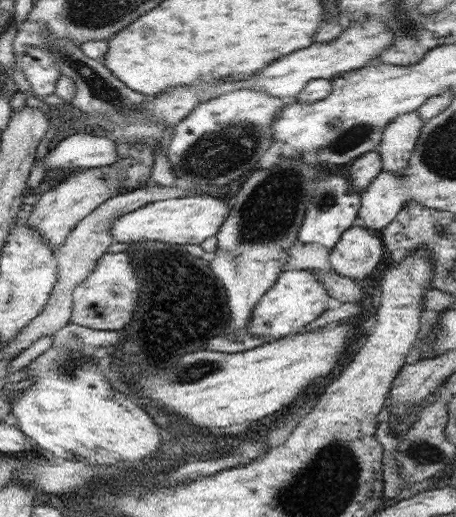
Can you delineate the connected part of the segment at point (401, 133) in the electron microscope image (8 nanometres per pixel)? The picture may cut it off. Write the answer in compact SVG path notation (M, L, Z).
M417 111L398 115L388 123L380 143L383 171L404 175L425 122Z

